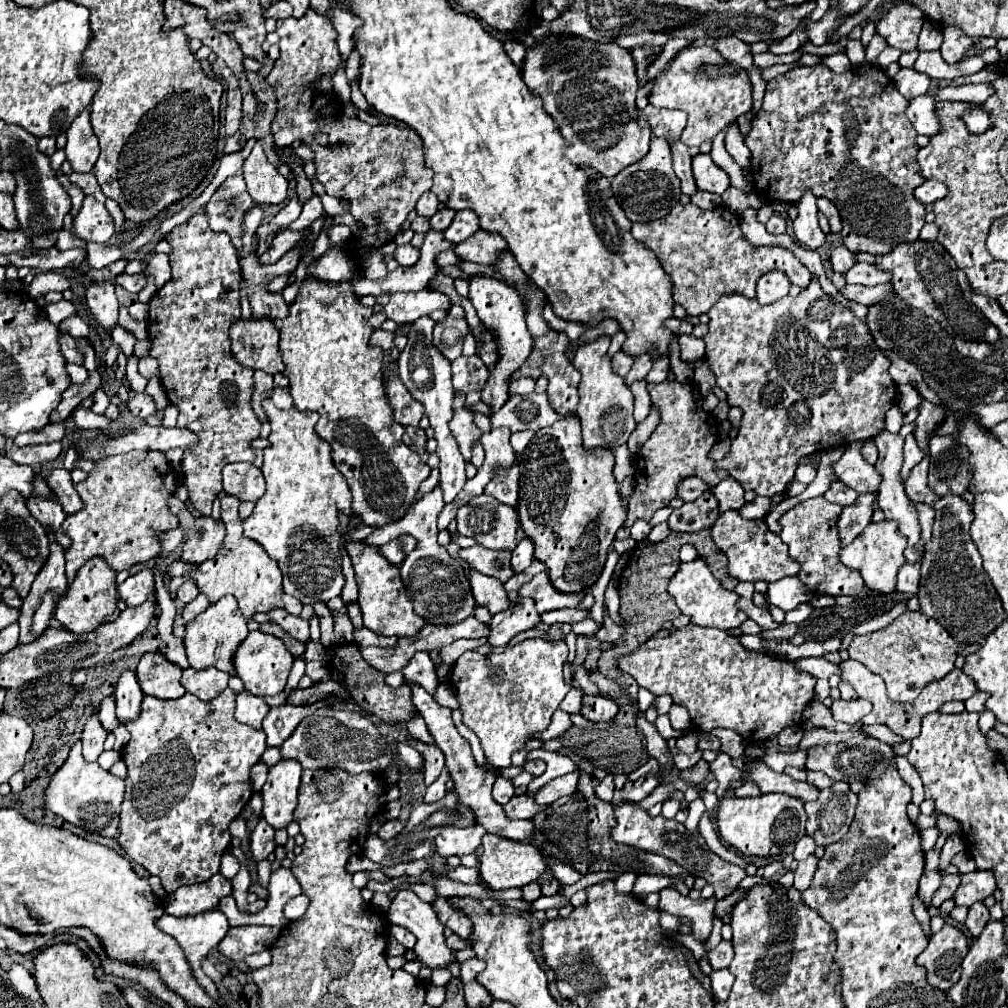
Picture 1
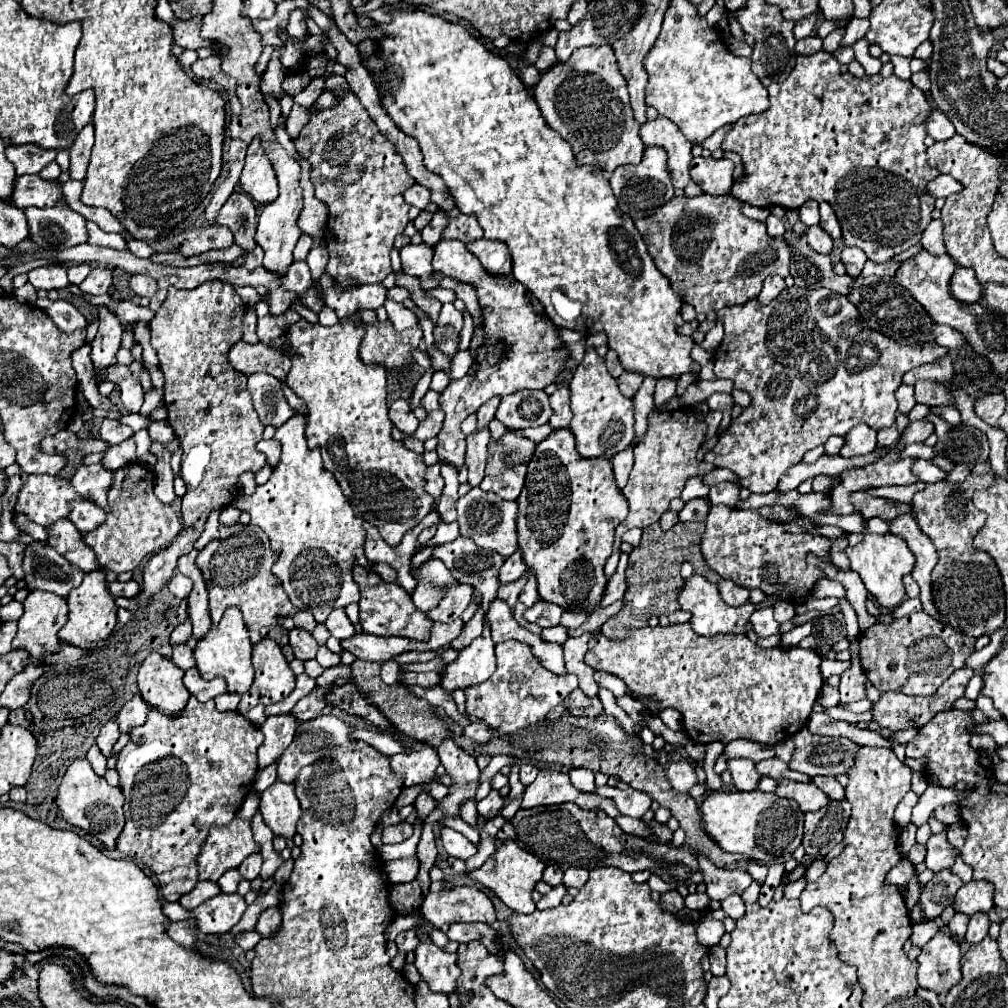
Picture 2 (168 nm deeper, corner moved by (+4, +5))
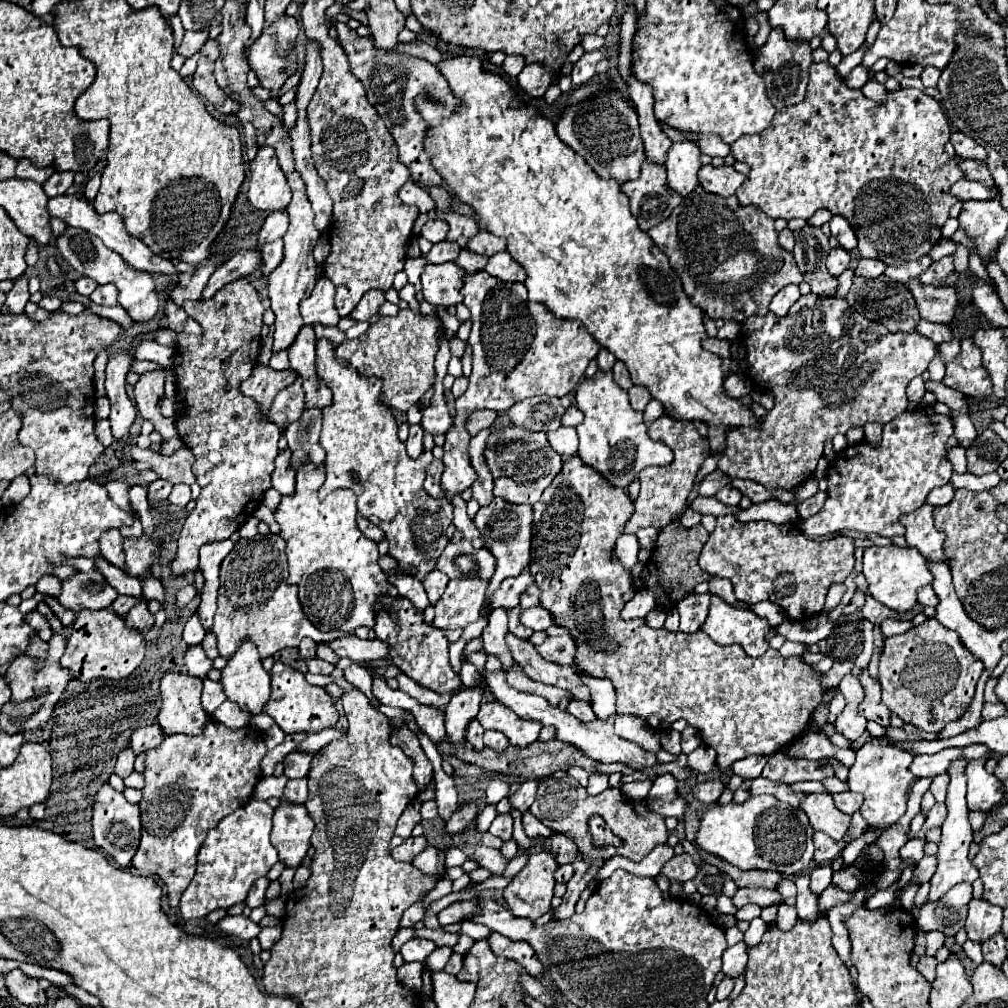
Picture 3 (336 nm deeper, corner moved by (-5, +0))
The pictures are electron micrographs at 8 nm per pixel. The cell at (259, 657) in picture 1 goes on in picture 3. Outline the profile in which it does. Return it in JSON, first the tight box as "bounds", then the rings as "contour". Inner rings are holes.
{"bounds":[264,661,340,733],"contour":[[[280,661],[274,663],[272,669],[272,695],[264,707],[264,713],[270,715],[284,733],[320,733],[322,729],[334,727],[340,717],[334,699],[324,687],[310,685],[302,673]]]}

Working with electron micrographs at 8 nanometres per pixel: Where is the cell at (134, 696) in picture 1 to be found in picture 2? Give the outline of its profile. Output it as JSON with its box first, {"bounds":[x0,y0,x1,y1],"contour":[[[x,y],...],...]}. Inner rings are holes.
{"bounds":[117,696,149,732],"contour":[[[133,696],[117,714],[117,724],[121,732],[129,732],[133,726],[141,726],[149,712],[149,704],[141,696]]]}

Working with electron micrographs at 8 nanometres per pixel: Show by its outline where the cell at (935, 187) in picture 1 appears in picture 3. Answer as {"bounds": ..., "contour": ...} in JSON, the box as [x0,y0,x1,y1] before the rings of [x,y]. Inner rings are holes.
{"bounds":[950,179,996,201],"contour":[[[960,179],[958,183],[954,183],[950,193],[956,195],[960,201],[968,201],[968,199],[986,201],[986,199],[994,199],[996,197],[996,189],[994,187],[988,187],[982,181],[970,181],[970,179]]]}

